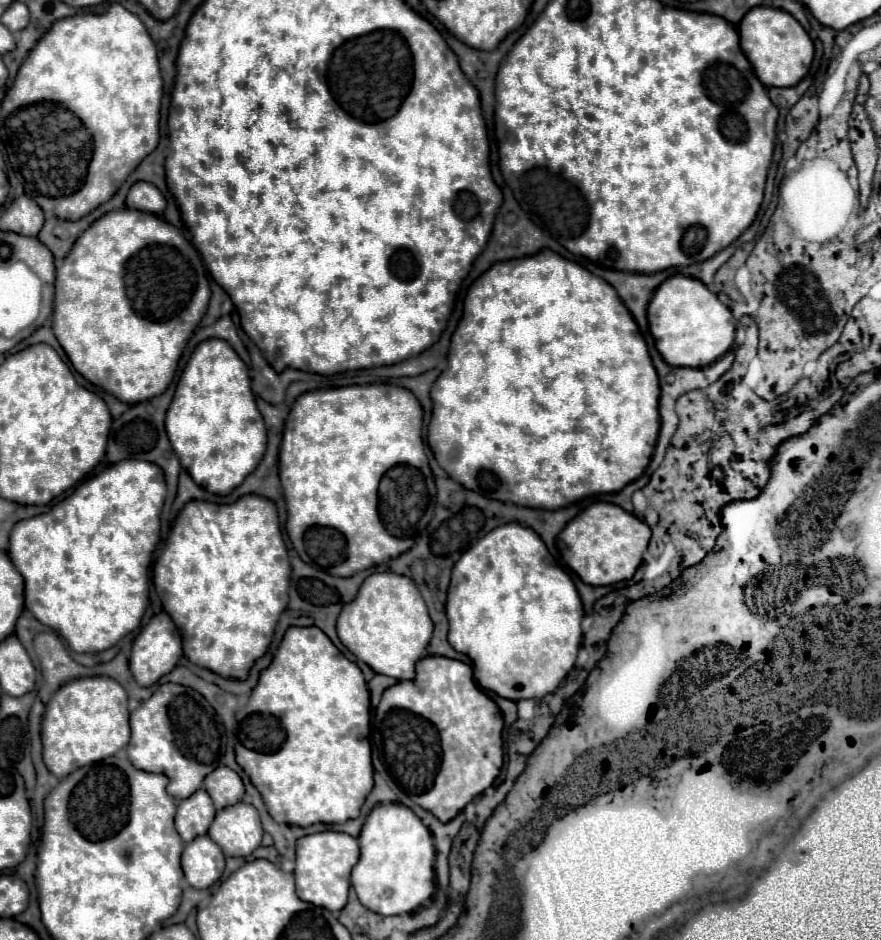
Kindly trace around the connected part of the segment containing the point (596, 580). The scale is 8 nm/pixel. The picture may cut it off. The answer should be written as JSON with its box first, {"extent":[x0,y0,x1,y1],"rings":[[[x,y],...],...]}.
{"extent":[561,502,651,586],"rings":[[[597,502],[573,518],[561,532],[561,540],[565,542],[563,562],[585,582],[591,586],[607,586],[621,580],[629,580],[637,566],[641,564],[641,556],[651,538],[649,526],[625,512],[623,508]]]}

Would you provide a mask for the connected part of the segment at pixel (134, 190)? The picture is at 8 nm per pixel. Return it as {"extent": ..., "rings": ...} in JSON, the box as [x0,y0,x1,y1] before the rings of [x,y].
{"extent":[125,182,165,214],"rings":[[[135,182],[127,194],[125,206],[151,212],[151,214],[161,214],[165,210],[165,198],[153,184]]]}

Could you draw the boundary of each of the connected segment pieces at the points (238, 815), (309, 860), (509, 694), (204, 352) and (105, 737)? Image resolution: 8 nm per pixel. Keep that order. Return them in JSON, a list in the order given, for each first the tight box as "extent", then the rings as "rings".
[{"extent":[209,802,261,856],"rings":[[[245,802],[219,810],[209,828],[209,838],[229,856],[249,856],[261,844],[261,836],[259,812]]]},{"extent":[295,832,359,912],"rings":[[[319,832],[297,840],[297,866],[295,866],[295,886],[297,896],[309,904],[327,908],[331,912],[341,910],[347,902],[351,868],[359,860],[359,844],[353,836],[343,832]]]},{"extent":[445,522,583,702],"rings":[[[517,522],[495,528],[463,552],[453,568],[445,610],[449,618],[449,644],[471,658],[477,684],[503,698],[515,702],[523,698],[539,700],[553,692],[575,664],[583,618],[577,588],[551,554],[547,568],[543,540],[531,528],[523,528]]]},{"extent":[165,338,267,494],"rings":[[[219,338],[203,340],[191,354],[165,418],[167,436],[183,468],[213,494],[229,494],[263,458],[267,434],[251,392],[249,370]]]},{"extent":[43,676,129,778],"rings":[[[109,676],[77,678],[63,684],[49,700],[43,722],[43,762],[57,778],[65,778],[73,770],[113,756],[129,742],[129,710],[127,692]]]}]

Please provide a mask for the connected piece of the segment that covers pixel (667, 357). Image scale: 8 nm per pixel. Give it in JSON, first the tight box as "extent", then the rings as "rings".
{"extent":[647,274,737,368],"rings":[[[683,274],[669,276],[659,284],[649,302],[647,320],[659,354],[673,368],[701,368],[715,362],[731,348],[737,328],[737,320],[717,294],[713,294],[701,280]]]}

